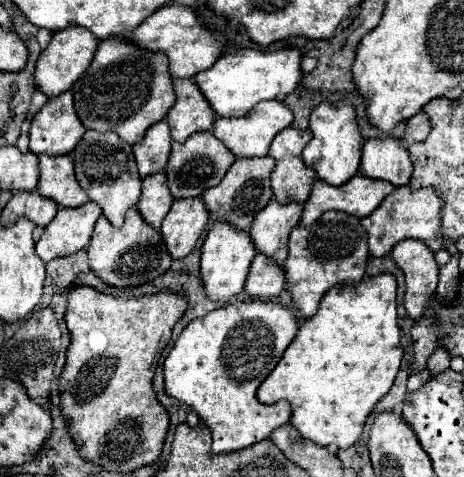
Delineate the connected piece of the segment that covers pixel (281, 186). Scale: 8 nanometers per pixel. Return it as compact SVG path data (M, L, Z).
M285 128L275 136L269 154L277 162L271 174L271 186L279 202L305 202L309 198L317 176L315 170L305 166L301 152L311 138L313 134L309 130L297 128Z

